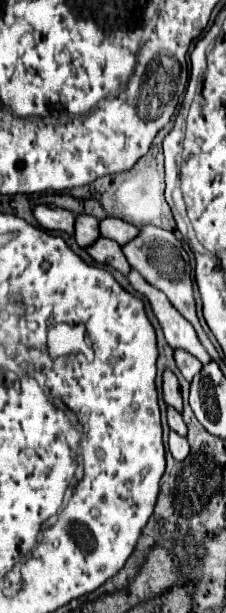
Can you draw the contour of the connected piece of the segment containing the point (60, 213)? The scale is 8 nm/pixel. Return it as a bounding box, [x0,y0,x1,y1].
[34,206,76,234]

